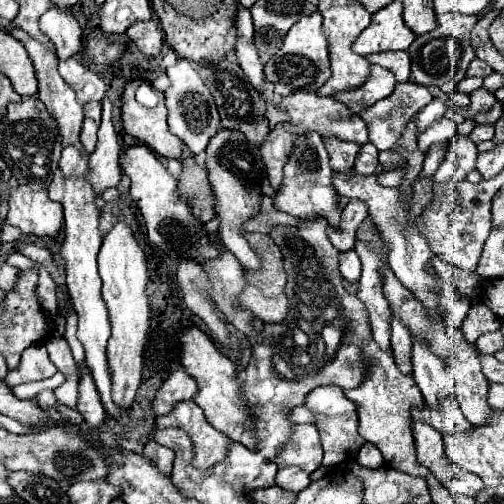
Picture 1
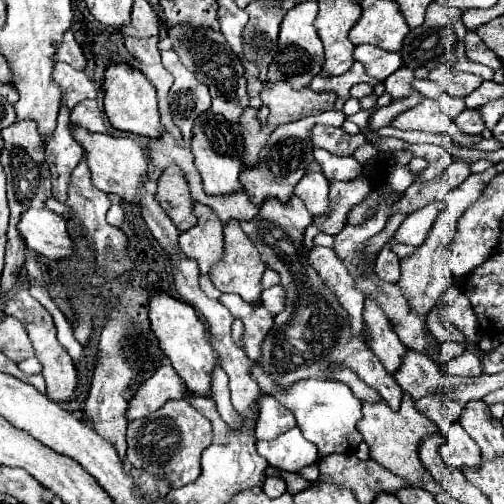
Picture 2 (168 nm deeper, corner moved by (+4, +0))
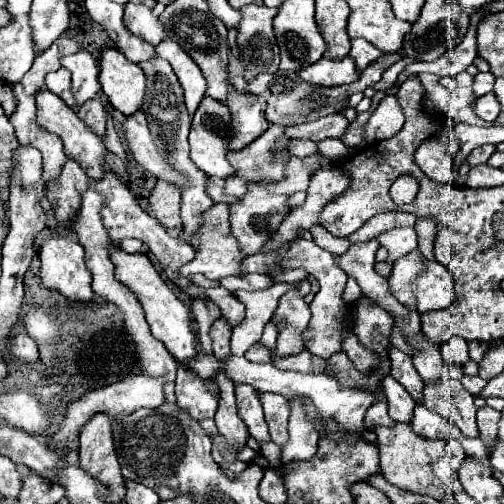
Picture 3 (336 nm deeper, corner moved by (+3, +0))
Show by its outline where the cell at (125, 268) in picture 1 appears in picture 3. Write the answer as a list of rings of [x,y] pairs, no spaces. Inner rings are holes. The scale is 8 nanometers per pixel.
[[[97,413],[83,427],[79,441],[79,467],[111,489],[111,493],[107,493],[107,501],[121,501],[125,497],[125,481],[113,447],[109,415]]]

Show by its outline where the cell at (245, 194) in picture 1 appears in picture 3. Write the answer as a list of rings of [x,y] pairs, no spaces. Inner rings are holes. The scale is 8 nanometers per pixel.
[[[203,97],[203,101],[199,103],[199,109],[195,111],[193,119],[191,119],[191,131],[189,131],[189,145],[191,145],[191,161],[205,171],[209,177],[221,177],[225,179],[227,175],[233,175],[235,169],[229,165],[229,161],[225,159],[227,155],[227,141],[229,141],[229,133],[231,133],[231,115],[225,103],[221,101],[211,101],[211,97]]]

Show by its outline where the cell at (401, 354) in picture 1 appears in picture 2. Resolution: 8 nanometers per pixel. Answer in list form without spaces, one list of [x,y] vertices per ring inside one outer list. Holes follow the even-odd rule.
[[[406,349],[402,355],[402,363],[394,373],[396,383],[412,395],[412,399],[424,397],[432,391],[444,391],[448,387],[448,379],[426,355]]]

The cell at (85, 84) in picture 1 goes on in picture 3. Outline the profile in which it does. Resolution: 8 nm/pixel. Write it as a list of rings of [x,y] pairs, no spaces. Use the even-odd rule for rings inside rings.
[[[61,67],[55,73],[49,73],[45,77],[45,85],[47,85],[49,91],[53,91],[55,95],[59,95],[69,107],[75,107],[77,105],[73,93],[71,93],[71,73],[65,67]]]

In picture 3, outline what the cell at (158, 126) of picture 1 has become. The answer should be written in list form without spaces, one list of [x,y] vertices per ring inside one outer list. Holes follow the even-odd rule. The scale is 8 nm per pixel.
[[[103,49],[99,57],[99,83],[111,105],[123,115],[141,109],[145,95],[145,73],[125,59],[117,49]]]

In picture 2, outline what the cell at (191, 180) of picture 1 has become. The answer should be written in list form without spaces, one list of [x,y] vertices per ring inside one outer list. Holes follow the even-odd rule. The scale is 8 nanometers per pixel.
[[[170,165],[160,175],[156,199],[160,201],[164,211],[170,215],[178,231],[188,231],[190,227],[196,225],[198,219],[194,215],[194,199],[186,185],[186,177],[178,169],[178,165]]]

